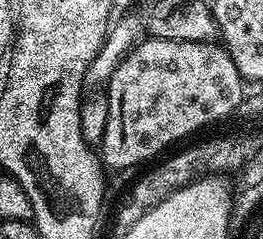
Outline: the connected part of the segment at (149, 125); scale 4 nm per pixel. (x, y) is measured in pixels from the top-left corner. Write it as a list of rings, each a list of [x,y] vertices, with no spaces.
[[[147,36],[119,61],[110,82],[105,86],[109,120],[105,123],[105,136],[101,143],[101,161],[108,171],[127,170],[130,166],[142,167],[168,148],[187,140],[182,138],[189,137],[194,130],[210,122],[219,122],[238,111],[239,103],[245,97],[245,79],[237,72],[237,64],[233,64],[226,49],[222,45],[215,45],[214,41],[165,40]]]

